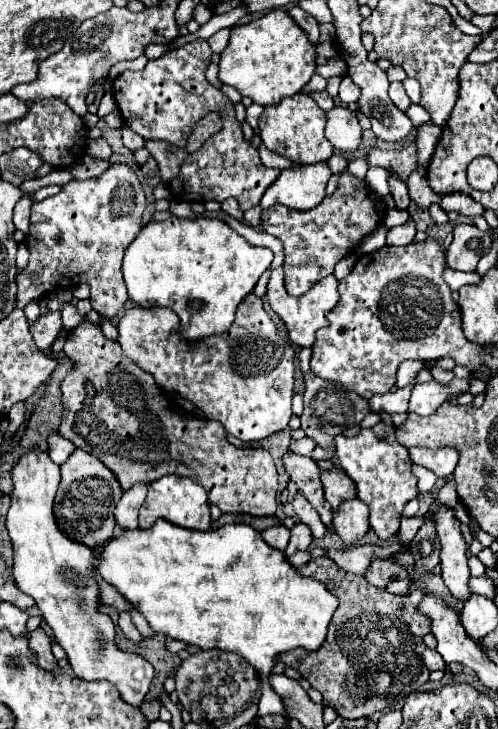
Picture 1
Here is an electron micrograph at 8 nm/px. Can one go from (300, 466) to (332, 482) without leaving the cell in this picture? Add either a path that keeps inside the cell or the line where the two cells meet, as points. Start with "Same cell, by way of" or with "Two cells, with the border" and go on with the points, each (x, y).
Two cells, with the border (320, 471), (320, 478), (321, 483), (323, 484), (325, 499), (327, 499), (327, 501), (331, 504), (331, 507), (335, 511)

